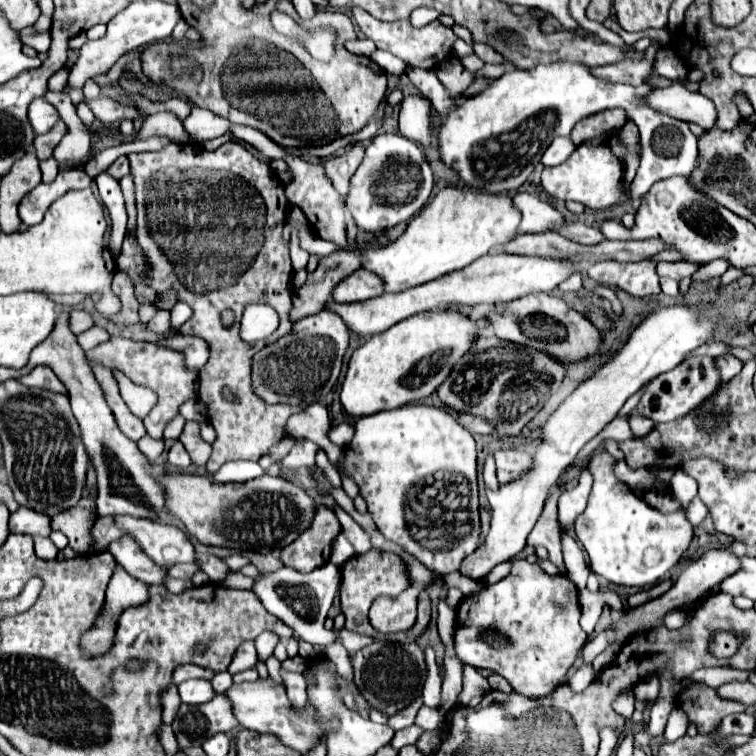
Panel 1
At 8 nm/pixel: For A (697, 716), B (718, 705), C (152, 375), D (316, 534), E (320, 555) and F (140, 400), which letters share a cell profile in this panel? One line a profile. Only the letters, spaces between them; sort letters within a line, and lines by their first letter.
A B
C
D E
F

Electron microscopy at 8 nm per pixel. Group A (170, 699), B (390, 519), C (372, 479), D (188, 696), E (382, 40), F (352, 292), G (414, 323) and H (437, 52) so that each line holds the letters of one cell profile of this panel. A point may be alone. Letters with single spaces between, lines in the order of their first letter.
A
B C
D
E H
F
G

